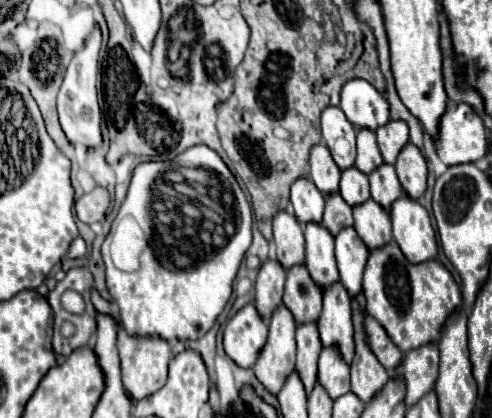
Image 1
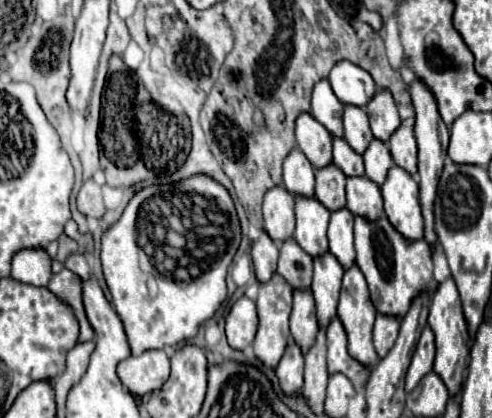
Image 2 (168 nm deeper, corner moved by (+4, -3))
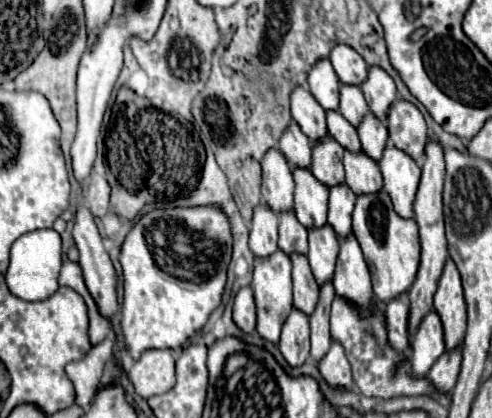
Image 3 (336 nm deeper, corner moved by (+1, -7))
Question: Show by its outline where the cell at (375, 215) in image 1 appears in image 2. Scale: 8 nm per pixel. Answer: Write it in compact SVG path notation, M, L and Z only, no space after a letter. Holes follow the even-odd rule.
M347 177L347 209L353 215L363 215L375 221L383 215L383 197L377 183L361 177Z

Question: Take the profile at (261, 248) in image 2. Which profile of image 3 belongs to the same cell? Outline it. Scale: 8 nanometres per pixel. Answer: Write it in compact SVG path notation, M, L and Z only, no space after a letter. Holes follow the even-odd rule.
M266 205L254 209L252 227L250 227L250 251L254 257L266 259L278 249L278 215Z

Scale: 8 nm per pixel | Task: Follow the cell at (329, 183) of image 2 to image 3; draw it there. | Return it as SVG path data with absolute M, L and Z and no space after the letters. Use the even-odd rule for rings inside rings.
M330 135L322 139L322 143L312 145L312 175L328 189L344 183L342 155L342 147L338 147Z

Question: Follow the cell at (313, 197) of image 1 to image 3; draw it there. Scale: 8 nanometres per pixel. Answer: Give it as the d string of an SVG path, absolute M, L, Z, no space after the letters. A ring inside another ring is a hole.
M292 123L286 129L286 135L282 135L278 149L282 151L282 155L286 157L286 161L292 167L300 167L300 169L310 169L312 167L312 145L310 139L306 139L306 135L302 135L300 127L296 123Z

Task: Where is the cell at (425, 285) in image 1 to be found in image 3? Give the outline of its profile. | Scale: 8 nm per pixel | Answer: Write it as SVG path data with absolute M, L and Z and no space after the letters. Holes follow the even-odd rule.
M380 191L378 195L360 195L356 199L352 215L352 233L358 239L366 265L370 269L376 299L388 303L404 295L412 287L420 265L420 239L418 225L414 223L414 219L398 217L392 209L388 193L384 191Z

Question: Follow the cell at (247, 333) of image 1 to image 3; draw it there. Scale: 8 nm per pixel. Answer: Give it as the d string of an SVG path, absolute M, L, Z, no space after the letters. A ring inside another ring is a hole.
M244 287L238 291L238 295L234 299L232 319L240 327L242 333L254 333L256 331L256 307L254 307L254 297L252 297L250 287Z

